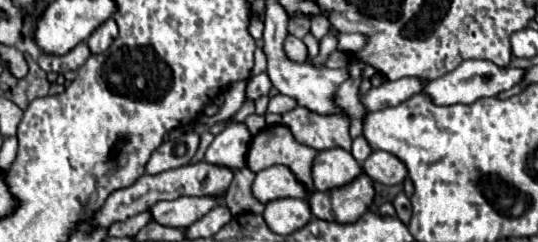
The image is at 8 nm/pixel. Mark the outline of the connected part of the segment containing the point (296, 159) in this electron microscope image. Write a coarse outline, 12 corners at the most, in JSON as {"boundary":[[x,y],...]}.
{"boundary":[[285,126],[251,138],[247,168],[287,166],[311,194],[317,152]]}

